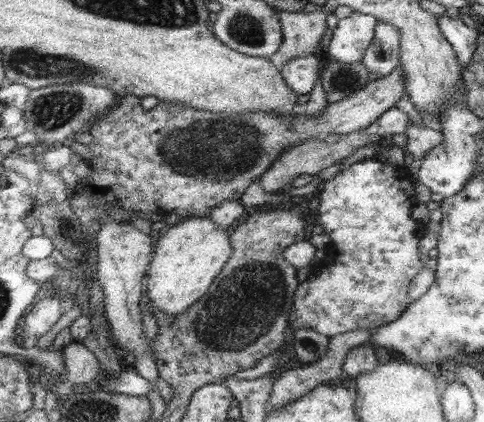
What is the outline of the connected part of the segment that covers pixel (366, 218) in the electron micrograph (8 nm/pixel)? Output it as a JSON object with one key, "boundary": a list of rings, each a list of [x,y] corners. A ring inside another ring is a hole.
{"boundary":[[[372,157],[351,164],[343,171],[339,171],[332,180],[327,180],[320,186],[320,189],[316,193],[316,203],[319,214],[318,224],[324,228],[323,233],[328,235],[330,243],[326,249],[327,254],[325,259],[322,261],[318,271],[315,272],[314,276],[310,275],[307,277],[297,288],[296,296],[294,297],[294,314],[292,317],[289,315],[289,328],[295,329],[295,332],[297,332],[299,329],[308,327],[331,338],[336,335],[341,335],[342,333],[355,331],[356,329],[378,329],[380,326],[387,325],[392,321],[397,321],[397,319],[403,315],[404,310],[410,306],[410,295],[408,293],[411,282],[426,266],[425,263],[421,261],[421,251],[417,248],[419,247],[419,241],[421,241],[421,237],[424,233],[423,226],[415,221],[412,215],[413,207],[418,205],[415,199],[415,195],[417,195],[417,191],[415,191],[416,182],[410,172],[403,166],[400,167],[383,163],[375,157]]]}

